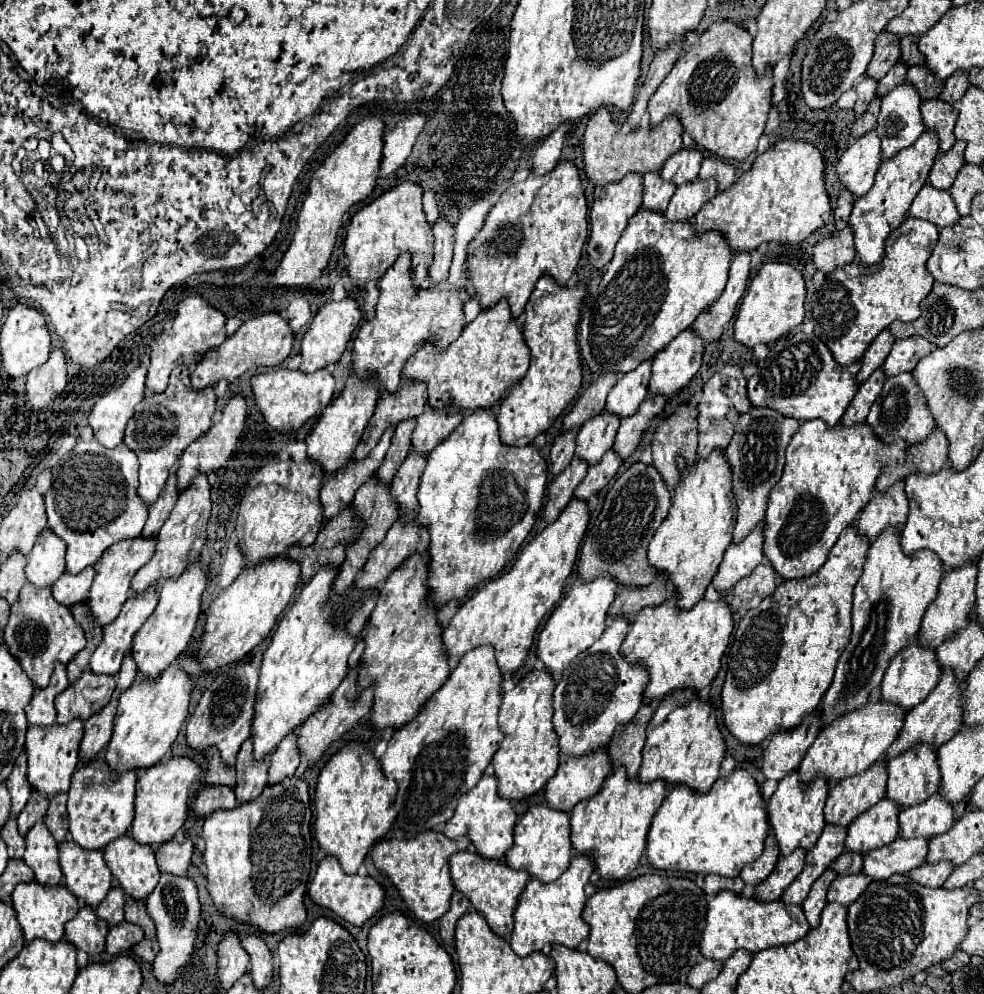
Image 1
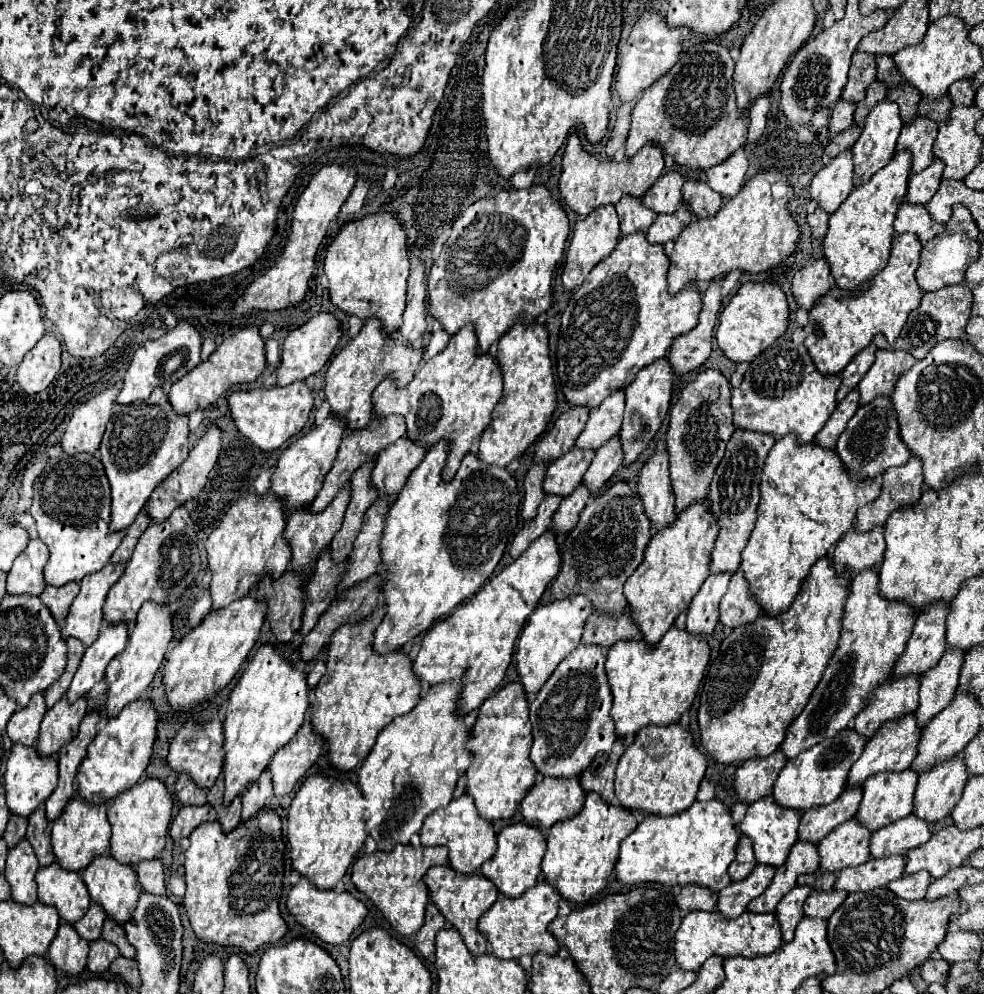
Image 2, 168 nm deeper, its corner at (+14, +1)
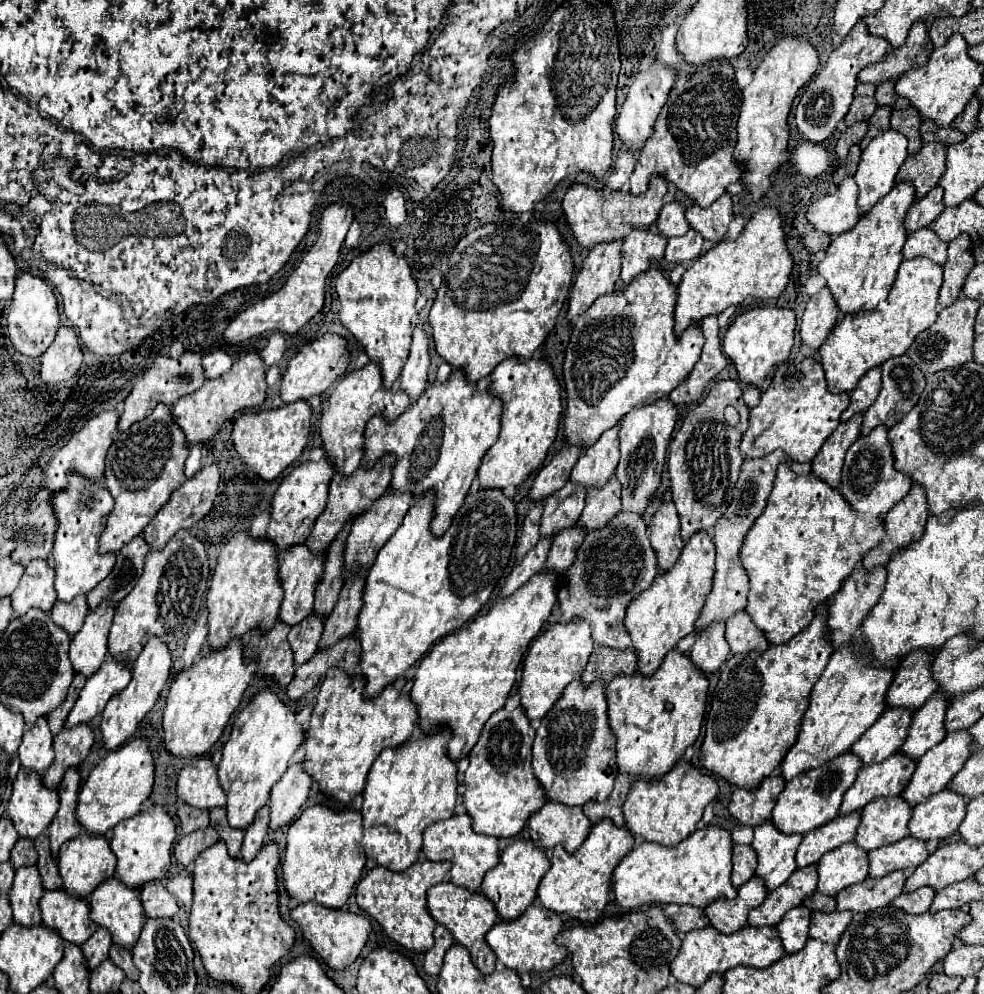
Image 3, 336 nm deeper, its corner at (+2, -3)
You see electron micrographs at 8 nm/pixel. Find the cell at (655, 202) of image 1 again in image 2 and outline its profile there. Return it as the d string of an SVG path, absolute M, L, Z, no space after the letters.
M626 193L620 199L620 203L616 205L616 211L618 211L618 217L620 217L622 235L634 233L634 231L648 231L648 227L656 219L656 213L652 213L652 209L648 209L642 203L642 199L632 197L630 193Z

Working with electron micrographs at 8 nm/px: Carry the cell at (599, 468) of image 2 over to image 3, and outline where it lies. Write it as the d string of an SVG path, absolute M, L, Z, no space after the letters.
M612 477L602 489L590 489L586 495L586 507L580 515L578 527L592 531L592 529L604 529L612 517L620 511L620 483L616 477Z

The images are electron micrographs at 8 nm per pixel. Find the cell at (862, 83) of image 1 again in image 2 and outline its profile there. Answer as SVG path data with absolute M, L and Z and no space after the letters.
M840 99L834 109L832 109L832 119L830 119L830 133L840 133L844 129L848 129L852 123L854 123L854 111L856 111L856 105L858 103L850 103L850 101L844 101Z

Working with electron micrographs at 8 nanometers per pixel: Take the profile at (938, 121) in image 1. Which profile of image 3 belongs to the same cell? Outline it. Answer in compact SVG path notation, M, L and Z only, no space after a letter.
M942 143L924 145L916 155L910 155L896 175L896 183L910 181L916 197L926 197L940 183L946 169L946 147Z

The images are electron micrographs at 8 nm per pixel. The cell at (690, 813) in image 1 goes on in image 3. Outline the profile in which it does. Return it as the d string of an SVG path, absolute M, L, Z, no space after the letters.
M704 827L694 831L688 839L674 847L656 843L638 843L618 863L612 875L612 893L622 909L636 909L642 905L692 905L708 907L716 899L734 899L736 887L730 883L732 871L732 839L730 833L718 827Z

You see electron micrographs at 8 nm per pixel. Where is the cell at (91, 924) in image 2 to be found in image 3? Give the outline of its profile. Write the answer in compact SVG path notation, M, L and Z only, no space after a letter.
M98 929L84 945L82 945L82 953L84 953L84 959L86 959L86 965L88 969L96 969L102 961L108 959L108 949L112 945L112 937L106 929Z

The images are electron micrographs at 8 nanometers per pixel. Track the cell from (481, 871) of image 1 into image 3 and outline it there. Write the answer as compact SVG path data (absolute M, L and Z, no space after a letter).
M444 881L444 883L438 883L432 889L428 889L428 913L432 915L432 919L436 923L444 925L452 933L456 943L464 945L470 951L472 963L482 975L490 975L494 971L496 955L486 945L486 939L484 939L486 933L492 929L492 925L496 925L496 921L498 921L498 913L494 909L492 901L488 901L482 893L470 893L464 887L456 887L456 885Z

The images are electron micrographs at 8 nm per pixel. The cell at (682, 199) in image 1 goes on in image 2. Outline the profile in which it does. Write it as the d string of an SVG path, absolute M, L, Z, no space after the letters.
M680 203L676 213L660 213L652 227L646 233L646 239L652 243L666 243L670 239L676 239L684 225L692 221L692 213L688 213L688 205Z

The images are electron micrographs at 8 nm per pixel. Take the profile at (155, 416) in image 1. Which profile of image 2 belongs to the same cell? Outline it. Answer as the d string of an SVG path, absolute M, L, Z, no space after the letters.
M162 387L152 391L148 403L134 401L130 405L114 405L112 419L100 445L102 463L112 487L112 531L132 525L156 485L188 457L188 437L188 417L172 409Z

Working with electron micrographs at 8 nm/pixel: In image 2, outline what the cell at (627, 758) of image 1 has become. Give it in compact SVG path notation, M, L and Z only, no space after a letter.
M618 737L618 739L614 741L614 747L612 747L606 763L600 765L600 769L586 769L586 771L580 775L582 787L584 787L588 793L590 793L590 791L596 791L598 795L604 797L604 801L616 803L616 795L614 795L614 771L616 771L618 759L622 757L624 749L626 749L624 737Z

